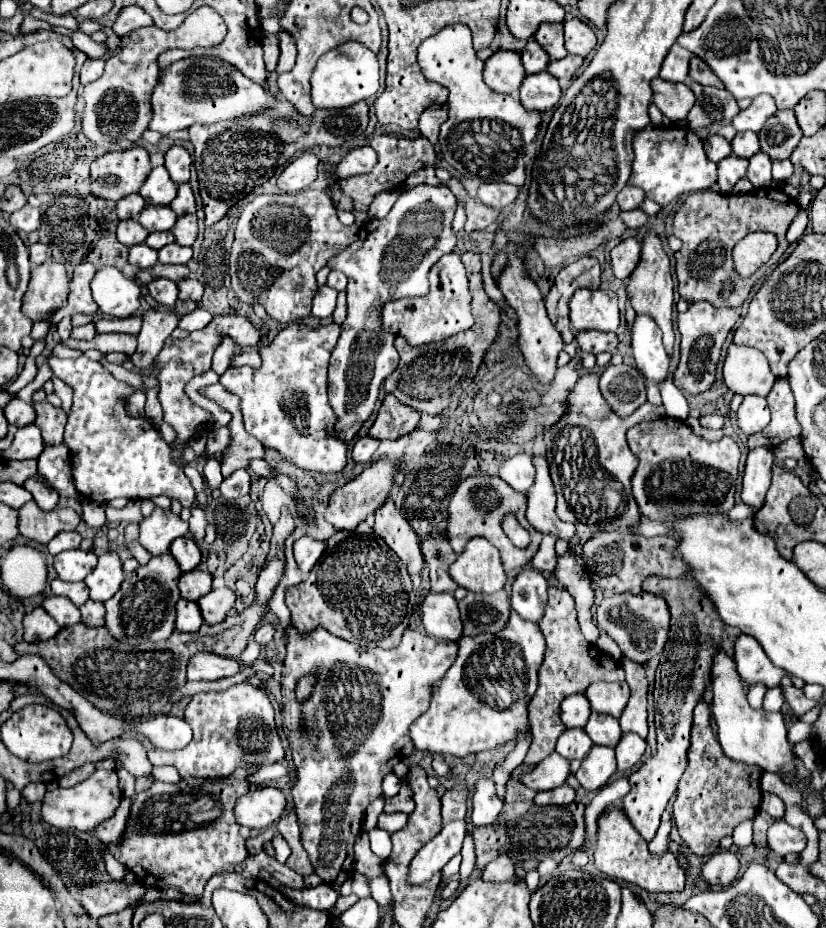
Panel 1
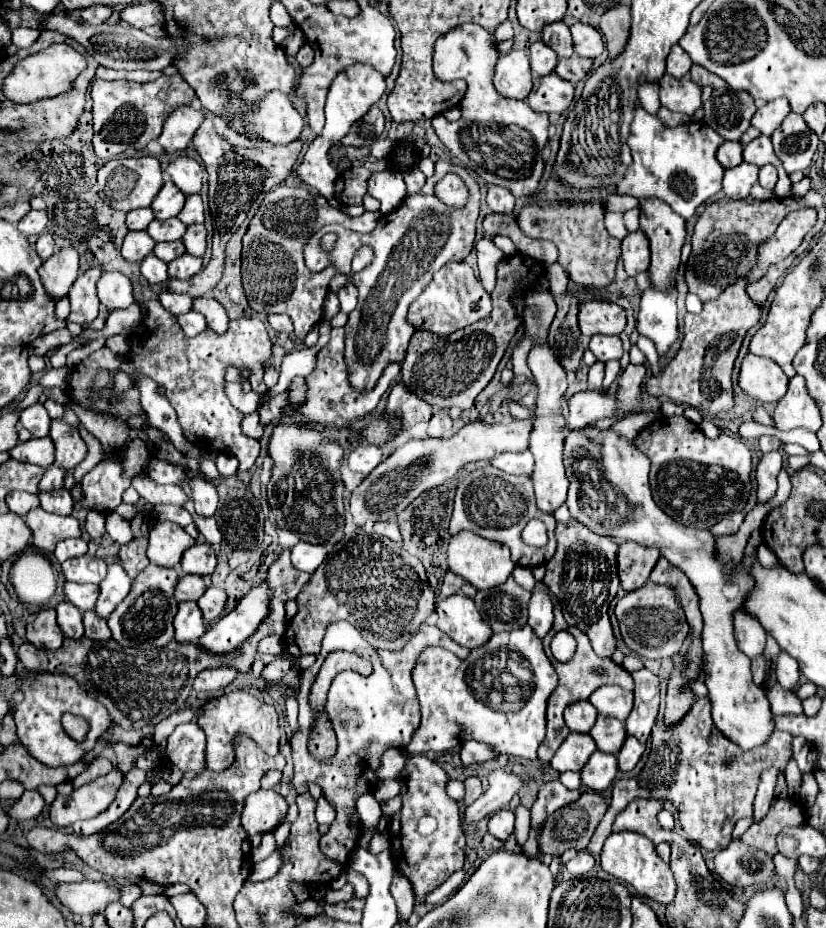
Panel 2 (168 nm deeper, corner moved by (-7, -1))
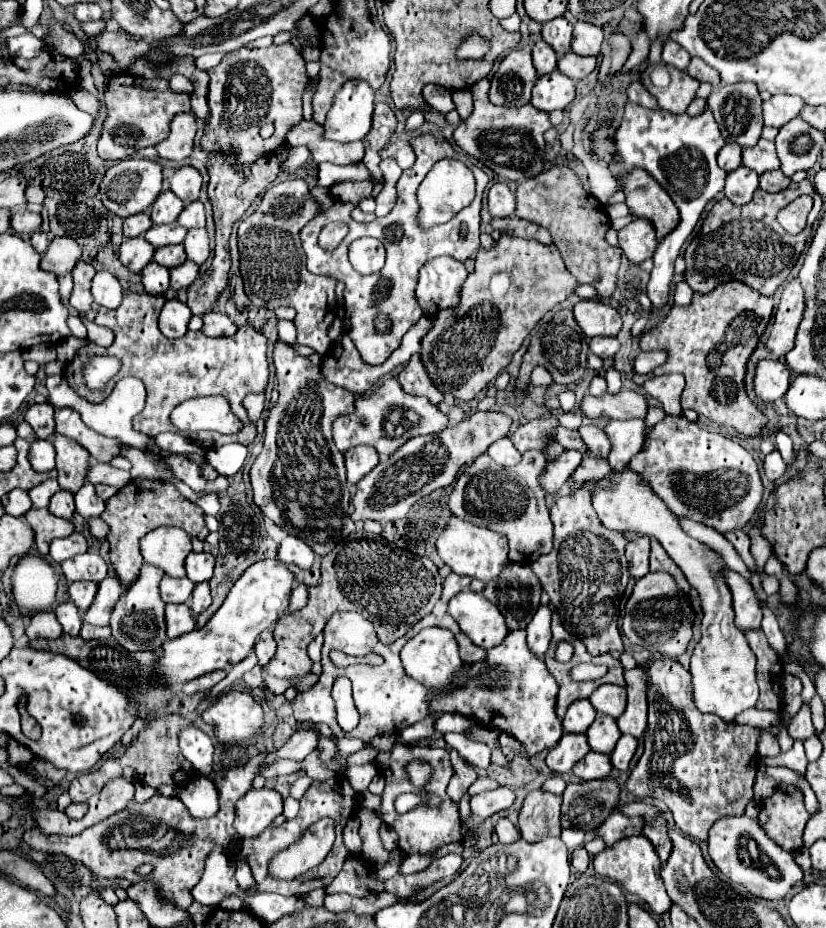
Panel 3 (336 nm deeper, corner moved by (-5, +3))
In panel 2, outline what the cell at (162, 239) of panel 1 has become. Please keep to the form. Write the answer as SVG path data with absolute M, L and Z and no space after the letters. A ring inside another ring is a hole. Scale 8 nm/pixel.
M175 241L175 243L157 243L155 249L153 249L153 255L157 255L161 261L165 263L171 263L175 257L183 255L185 247L181 241Z

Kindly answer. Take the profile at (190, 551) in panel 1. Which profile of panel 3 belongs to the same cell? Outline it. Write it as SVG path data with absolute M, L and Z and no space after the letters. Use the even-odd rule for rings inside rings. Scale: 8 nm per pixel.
M191 551L187 561L185 561L185 569L187 569L187 577L195 583L201 581L209 581L213 577L213 565L215 565L215 557L207 551L195 553Z

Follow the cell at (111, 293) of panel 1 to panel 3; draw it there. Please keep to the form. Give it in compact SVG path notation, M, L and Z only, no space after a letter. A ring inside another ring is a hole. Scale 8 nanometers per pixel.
M99 271L99 273L93 277L91 293L93 293L95 301L97 301L101 307L107 307L107 309L117 309L117 305L119 305L121 299L123 299L121 283L119 283L119 279L113 277L109 271Z

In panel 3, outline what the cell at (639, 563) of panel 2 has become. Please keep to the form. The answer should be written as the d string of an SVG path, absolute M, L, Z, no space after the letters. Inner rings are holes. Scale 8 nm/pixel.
M639 537L627 543L625 555L629 561L629 575L641 579L649 573L649 537Z

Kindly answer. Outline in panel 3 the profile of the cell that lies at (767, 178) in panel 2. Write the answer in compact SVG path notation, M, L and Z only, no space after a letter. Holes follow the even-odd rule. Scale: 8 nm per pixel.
M765 171L759 175L759 187L763 191L769 191L769 193L777 193L777 191L783 191L791 185L791 179L785 177L781 171Z

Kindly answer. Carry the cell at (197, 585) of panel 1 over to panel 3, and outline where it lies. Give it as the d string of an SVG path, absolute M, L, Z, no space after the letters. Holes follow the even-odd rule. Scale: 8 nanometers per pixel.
M165 577L159 589L161 589L161 597L165 599L165 603L185 603L191 599L195 583L189 581L187 577L181 577L181 579Z

